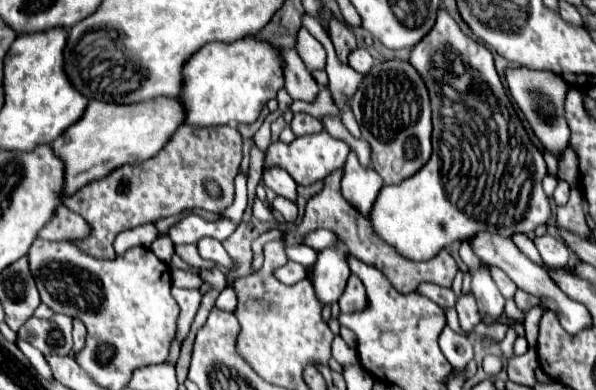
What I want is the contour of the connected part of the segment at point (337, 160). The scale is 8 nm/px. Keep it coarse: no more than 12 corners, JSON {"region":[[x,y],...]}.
{"region":[[324,130],[292,144],[272,142],[266,166],[298,184],[324,180],[350,148]]}

